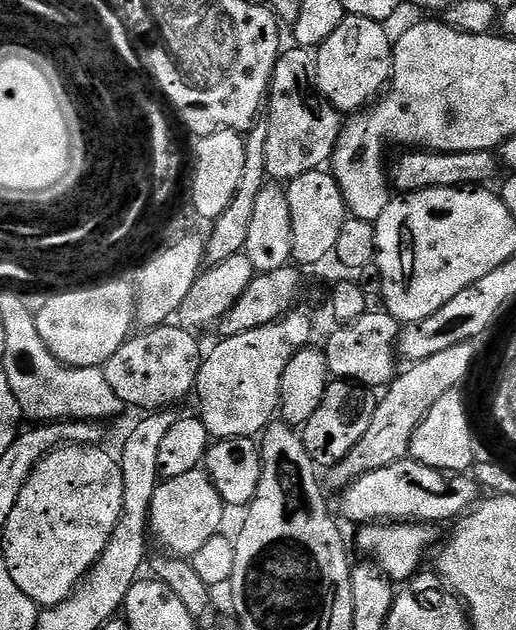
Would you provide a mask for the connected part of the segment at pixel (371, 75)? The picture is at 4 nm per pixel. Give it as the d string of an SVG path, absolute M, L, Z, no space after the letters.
M344 16L341 27L314 54L321 95L340 114L354 115L366 110L388 88L395 54L393 37L383 29L386 29L384 22Z

